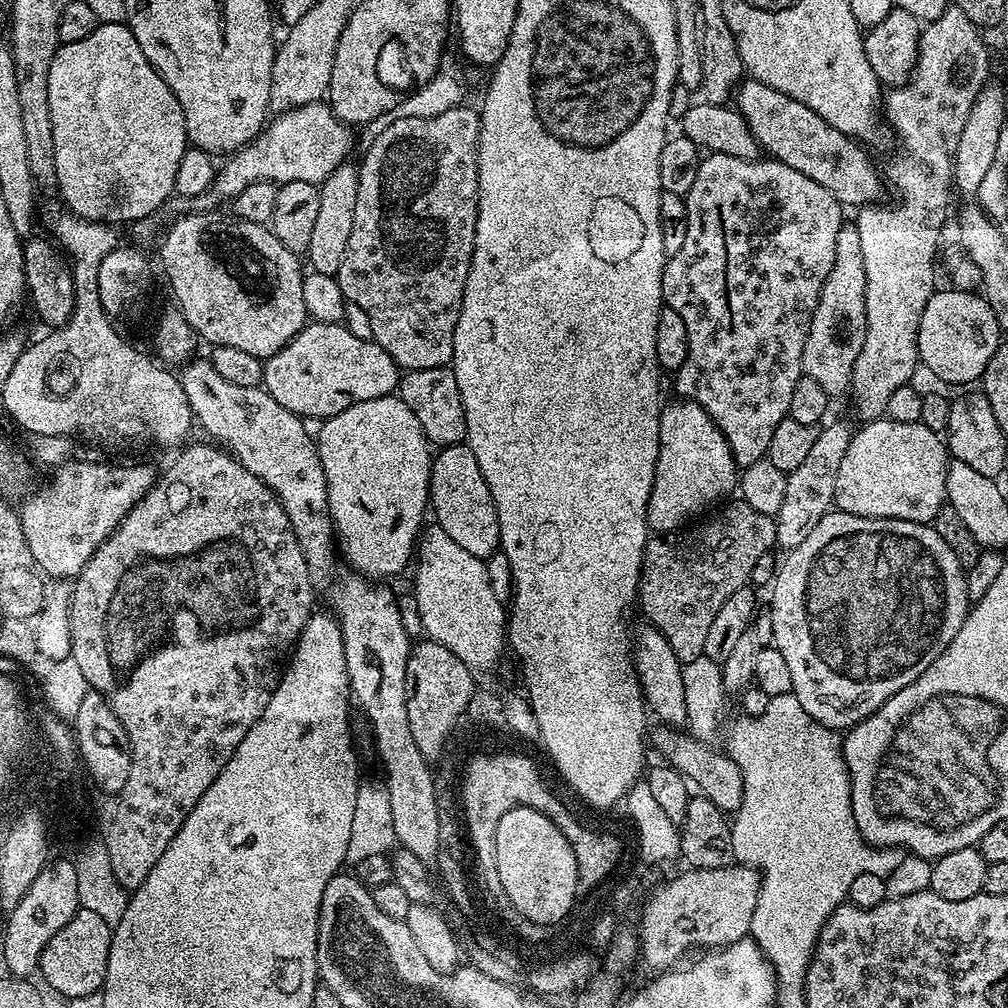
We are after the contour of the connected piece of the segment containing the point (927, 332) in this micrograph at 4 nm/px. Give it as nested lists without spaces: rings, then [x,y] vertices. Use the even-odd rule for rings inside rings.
[[[937,290],[932,293],[922,322],[918,326],[916,350],[918,360],[940,380],[948,384],[972,384],[983,377],[986,362],[1002,342],[1002,333],[994,318],[994,310],[975,291]]]

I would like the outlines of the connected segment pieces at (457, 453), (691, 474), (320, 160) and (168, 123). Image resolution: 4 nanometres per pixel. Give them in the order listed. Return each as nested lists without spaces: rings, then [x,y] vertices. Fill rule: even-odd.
[[[467,442],[440,448],[432,457],[432,483],[430,508],[436,511],[435,523],[450,534],[467,553],[481,558],[497,555],[500,548],[500,523],[482,470],[478,470],[478,458]]]
[[[676,398],[673,401],[673,404],[665,403],[660,409],[660,449],[654,474],[654,486],[650,490],[648,503],[648,527],[656,534],[683,529],[689,522],[697,519],[695,516],[699,512],[704,512],[711,504],[718,503],[731,488],[733,491],[738,484],[737,462],[732,456],[722,430],[712,421],[708,411],[693,400]]]
[[[322,100],[279,113],[253,143],[233,153],[226,164],[219,165],[208,191],[191,199],[177,199],[177,213],[207,213],[219,200],[231,201],[242,194],[246,186],[254,186],[256,180],[268,180],[277,186],[286,182],[310,182],[318,186],[327,176],[334,174],[338,165],[349,159],[354,144],[351,132],[343,121],[337,119],[331,105]]]
[[[97,26],[90,38],[81,38],[73,44],[60,44],[50,62],[48,82],[48,102],[50,106],[50,122],[53,123],[54,162],[56,163],[56,188],[60,192],[59,199],[69,212],[79,216],[82,220],[89,220],[94,224],[111,224],[113,226],[131,225],[143,220],[144,217],[159,213],[159,208],[167,202],[168,196],[173,195],[174,174],[178,174],[178,162],[182,162],[182,154],[186,147],[184,135],[184,119],[182,110],[176,107],[174,94],[168,91],[166,82],[162,82],[150,62],[144,60],[142,46],[136,44],[131,30],[126,26]]]

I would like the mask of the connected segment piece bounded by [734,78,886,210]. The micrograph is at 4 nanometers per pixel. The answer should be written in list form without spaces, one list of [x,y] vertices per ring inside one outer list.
[[[748,78],[735,93],[734,107],[750,126],[757,145],[763,151],[765,148],[771,159],[780,160],[798,170],[798,174],[806,174],[806,178],[814,178],[818,186],[826,186],[841,206],[859,210],[883,201],[880,199],[884,196],[886,184],[881,169],[880,172],[876,169],[875,162],[860,149],[863,147],[857,141],[834,130],[834,126],[814,114],[810,106],[794,102],[794,98]]]

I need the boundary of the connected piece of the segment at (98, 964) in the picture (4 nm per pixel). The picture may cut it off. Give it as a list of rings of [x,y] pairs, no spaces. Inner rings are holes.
[[[81,908],[74,914],[74,918],[70,918],[70,922],[66,922],[66,926],[62,926],[62,930],[58,930],[58,934],[54,934],[54,938],[50,938],[50,942],[46,942],[40,955],[40,980],[70,998],[101,991],[110,958],[112,930],[113,927],[107,925],[101,915]]]

